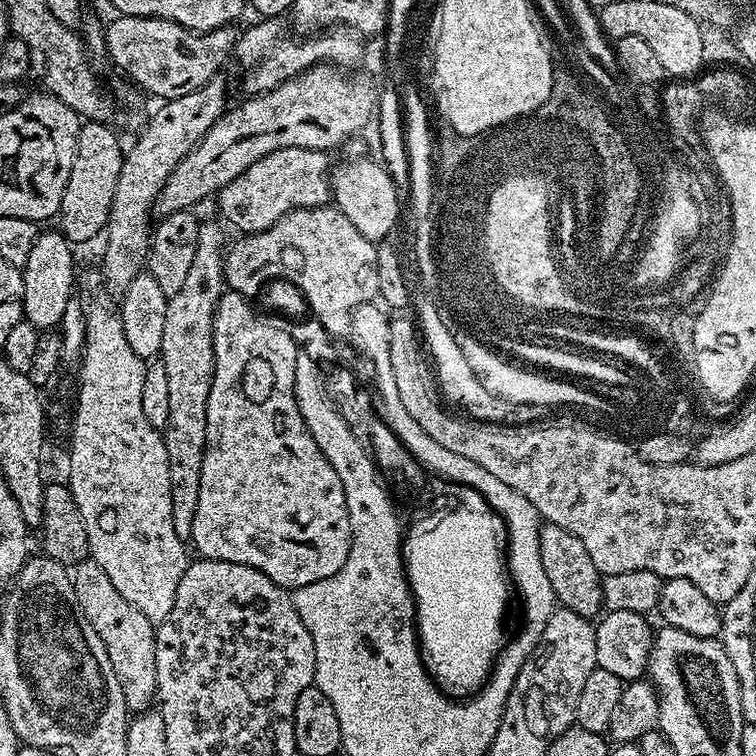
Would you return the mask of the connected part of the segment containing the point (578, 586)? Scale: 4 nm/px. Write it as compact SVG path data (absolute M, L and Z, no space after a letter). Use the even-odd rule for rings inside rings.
M545 523L540 529L540 553L542 570L546 570L546 578L550 578L550 586L557 601L563 607L574 610L574 614L582 614L589 618L599 617L604 608L604 581L598 566L594 566L594 558L590 558L590 550L582 546L581 540L574 538L570 530L562 530L562 526Z

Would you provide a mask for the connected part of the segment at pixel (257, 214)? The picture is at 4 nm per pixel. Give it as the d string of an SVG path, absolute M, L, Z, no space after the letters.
M283 148L274 150L274 154L266 154L262 158L258 158L258 162L254 162L254 166L242 170L242 174L238 174L238 178L234 178L230 182L226 182L226 186L222 186L222 190L218 194L221 214L237 228L237 233L251 234L274 226L274 222L278 222L293 208L319 208L327 205L330 200L328 158L330 158L328 152L319 152L309 148Z

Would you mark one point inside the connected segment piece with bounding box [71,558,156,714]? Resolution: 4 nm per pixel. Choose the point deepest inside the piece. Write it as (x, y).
(130, 639)

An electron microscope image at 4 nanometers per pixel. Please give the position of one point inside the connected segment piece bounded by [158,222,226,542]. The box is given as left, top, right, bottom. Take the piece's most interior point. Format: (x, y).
(187, 351)

